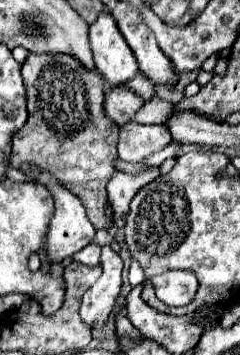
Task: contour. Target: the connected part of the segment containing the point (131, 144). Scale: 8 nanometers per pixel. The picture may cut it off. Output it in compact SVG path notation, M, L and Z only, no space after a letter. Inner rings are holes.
M127 122L119 132L119 158L125 162L143 162L171 142L171 132L163 124L147 126Z

